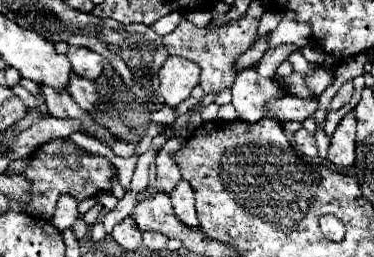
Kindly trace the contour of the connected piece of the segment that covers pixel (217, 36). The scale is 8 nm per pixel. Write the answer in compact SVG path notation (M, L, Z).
M256 18L232 20L228 26L222 26L222 28L216 28L216 30L196 28L194 24L182 20L172 34L164 36L164 46L166 46L168 54L176 54L176 56L182 56L186 60L192 60L194 64L198 64L202 68L200 86L202 86L202 90L206 94L222 92L224 88L232 86L232 82L234 82L232 64L240 54L244 54L248 50L248 46L254 40L256 28L258 28L258 20Z

